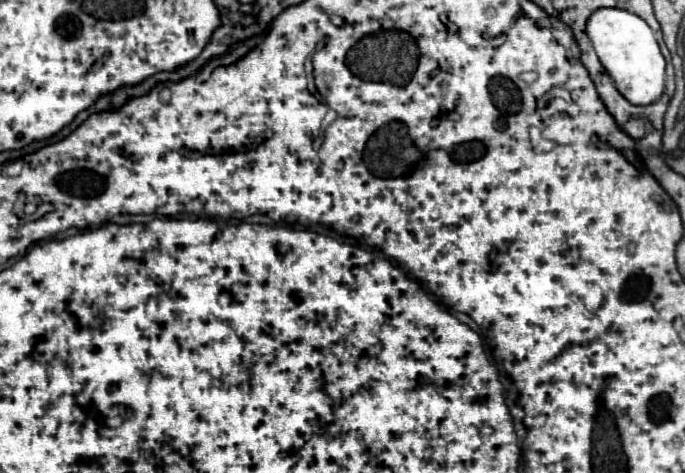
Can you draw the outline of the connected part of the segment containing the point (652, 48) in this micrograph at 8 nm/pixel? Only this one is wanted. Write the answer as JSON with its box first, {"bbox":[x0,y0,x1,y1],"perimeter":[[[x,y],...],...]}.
{"bbox":[587,7,665,105],"perimeter":[[[619,7],[595,9],[587,19],[587,35],[603,69],[607,69],[607,75],[627,101],[633,105],[649,105],[661,97],[665,87],[665,59],[659,51],[655,33],[641,17]]]}

